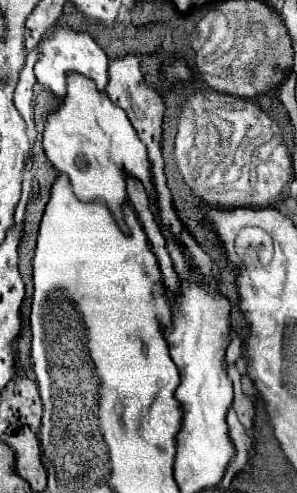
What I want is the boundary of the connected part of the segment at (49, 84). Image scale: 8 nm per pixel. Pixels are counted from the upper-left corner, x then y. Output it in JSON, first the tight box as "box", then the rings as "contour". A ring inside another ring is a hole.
{"box":[34,27,108,97],"contour":[[[56,27],[54,31],[50,31],[50,35],[46,35],[40,41],[38,49],[40,49],[40,59],[34,67],[36,79],[44,89],[50,89],[56,97],[66,95],[66,73],[70,73],[70,71],[92,79],[98,89],[106,87],[106,83],[108,83],[108,71],[106,71],[108,57],[102,51],[102,47],[88,33],[74,31],[70,27]]]}

